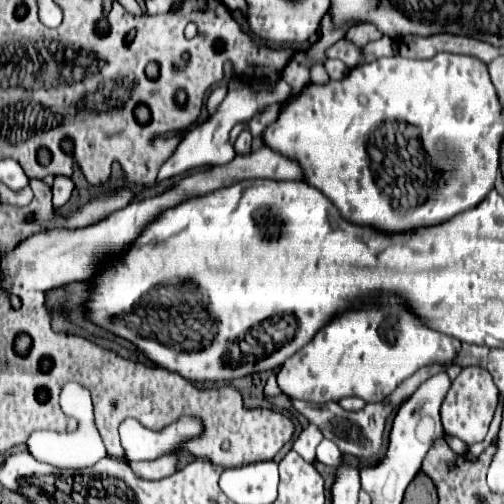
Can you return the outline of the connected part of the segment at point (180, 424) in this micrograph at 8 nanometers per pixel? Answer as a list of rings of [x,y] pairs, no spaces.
[[[127,418],[119,426],[121,444],[125,448],[125,458],[135,460],[155,460],[163,454],[179,450],[179,442],[195,438],[201,434],[201,422],[197,418],[181,418],[161,432],[151,432],[133,418]]]

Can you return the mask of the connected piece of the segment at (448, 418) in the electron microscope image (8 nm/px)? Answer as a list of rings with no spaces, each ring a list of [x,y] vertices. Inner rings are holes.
[[[471,366],[471,368],[463,368],[461,374],[453,380],[443,406],[441,406],[441,422],[443,428],[449,436],[457,436],[461,438],[467,446],[475,444],[475,442],[483,442],[487,428],[493,420],[493,412],[497,408],[497,396],[499,390],[491,378],[491,374],[481,368],[481,366]]]

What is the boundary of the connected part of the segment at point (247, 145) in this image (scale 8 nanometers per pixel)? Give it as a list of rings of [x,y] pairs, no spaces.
[[[245,128],[237,137],[234,143],[234,150],[236,154],[244,155],[251,152],[252,149],[252,135],[248,128]]]

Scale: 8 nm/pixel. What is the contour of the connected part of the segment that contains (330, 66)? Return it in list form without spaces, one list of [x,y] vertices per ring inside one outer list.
[[[327,60],[325,70],[331,80],[341,80],[347,74],[347,68],[345,68],[345,64],[341,64],[341,60]]]

